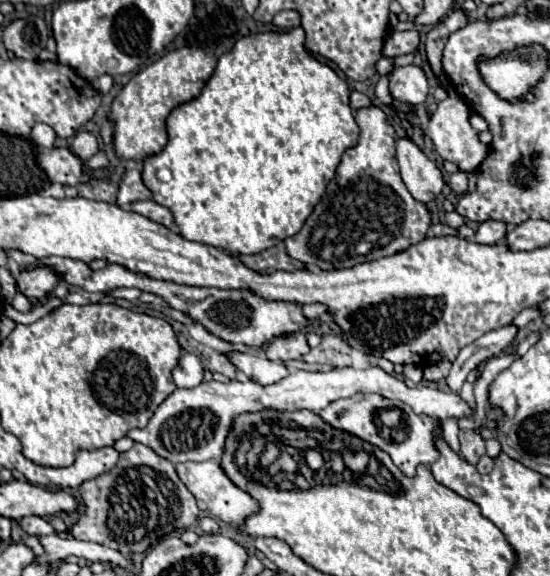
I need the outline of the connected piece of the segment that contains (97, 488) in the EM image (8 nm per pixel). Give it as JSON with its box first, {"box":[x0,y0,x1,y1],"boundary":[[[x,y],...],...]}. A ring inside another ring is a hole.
{"box":[73,443,199,555],"boundary":[[[141,443],[121,453],[115,469],[85,481],[79,493],[85,515],[73,525],[73,537],[117,549],[123,555],[143,553],[161,537],[193,525],[199,517],[195,497],[179,479],[175,465]]]}

